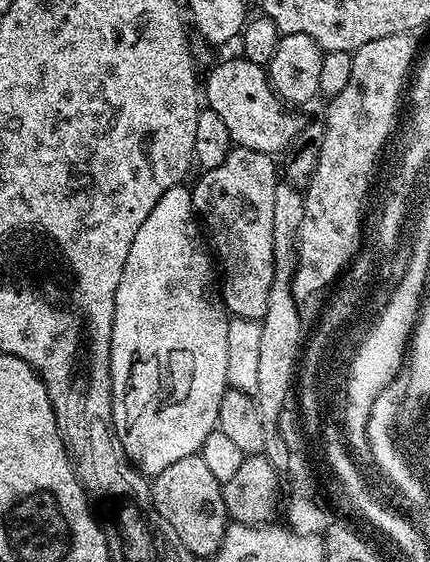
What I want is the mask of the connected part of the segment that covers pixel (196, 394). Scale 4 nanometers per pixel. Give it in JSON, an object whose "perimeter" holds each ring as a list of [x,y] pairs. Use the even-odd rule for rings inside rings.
{"perimeter":[[[184,183],[170,187],[170,191],[166,191],[166,195],[158,199],[158,203],[154,203],[154,211],[146,215],[142,227],[138,227],[138,235],[134,235],[134,243],[130,243],[130,255],[126,255],[126,267],[122,267],[122,279],[118,279],[118,291],[114,295],[114,327],[110,347],[112,422],[129,462],[145,475],[161,473],[166,471],[166,467],[170,467],[170,463],[178,463],[178,459],[186,459],[199,454],[202,443],[206,443],[206,435],[217,432],[219,407],[224,393],[230,388],[226,371],[226,331],[230,314],[224,308],[218,288],[218,273],[214,268],[213,258],[206,252],[206,241],[197,221],[197,214],[192,208],[191,188]]]}

